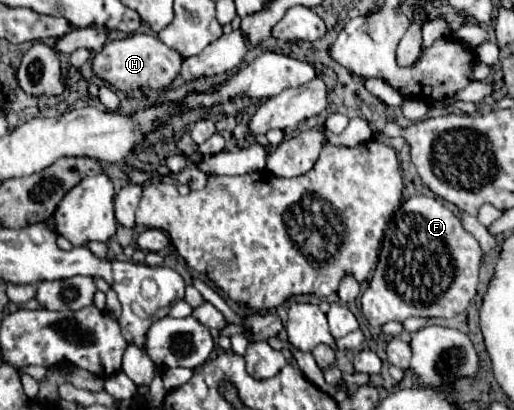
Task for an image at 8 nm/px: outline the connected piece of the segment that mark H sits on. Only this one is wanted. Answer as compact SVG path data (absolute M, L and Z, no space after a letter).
M134 33L130 37L116 39L104 45L104 49L96 53L92 67L94 67L94 73L106 83L110 83L114 89L136 91L142 85L150 89L170 87L170 83L180 73L180 63L182 63L182 57L176 51L168 49L158 37L146 35L146 33Z

